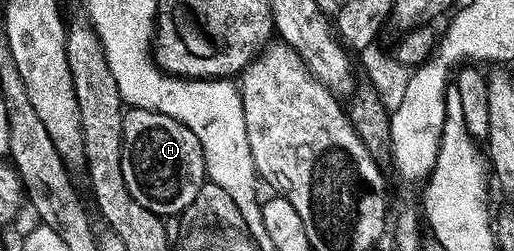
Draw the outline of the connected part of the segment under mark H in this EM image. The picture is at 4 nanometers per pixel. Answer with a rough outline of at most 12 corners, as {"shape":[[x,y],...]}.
{"shape":[[159,111],[122,117],[122,172],[144,209],[181,216],[207,182],[200,141]]}

